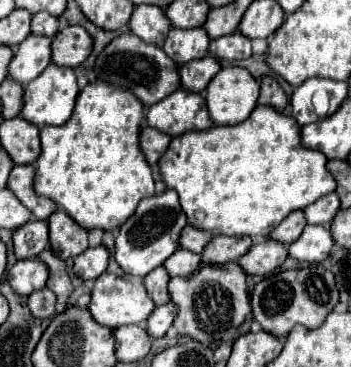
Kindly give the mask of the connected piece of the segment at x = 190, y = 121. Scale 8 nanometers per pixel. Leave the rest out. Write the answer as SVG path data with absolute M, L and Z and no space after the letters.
M184 87L176 89L166 99L150 105L146 123L172 137L186 131L206 131L214 125L206 109L204 95L184 91Z

